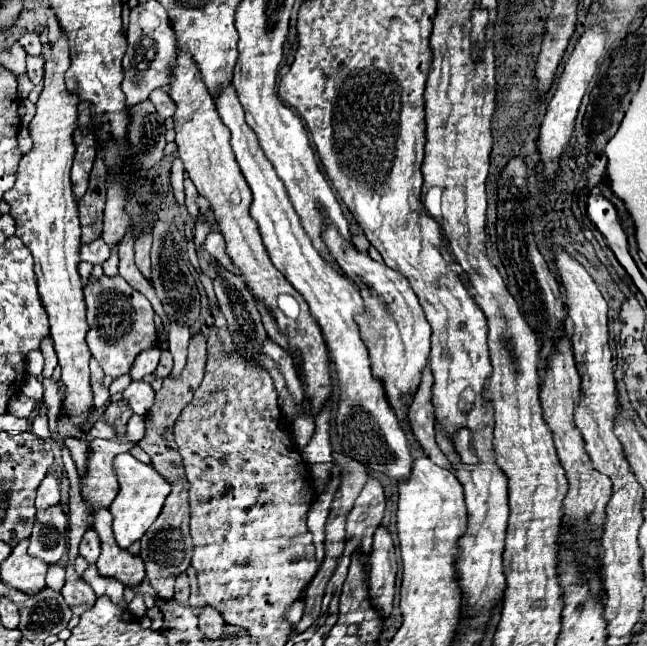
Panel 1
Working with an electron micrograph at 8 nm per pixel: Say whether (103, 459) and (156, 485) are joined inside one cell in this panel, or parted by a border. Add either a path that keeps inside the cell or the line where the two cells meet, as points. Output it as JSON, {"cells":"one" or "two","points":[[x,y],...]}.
{"cells":"two","points":[[109,507],[116,499],[120,489],[115,473],[114,460],[121,453],[129,453]]}

